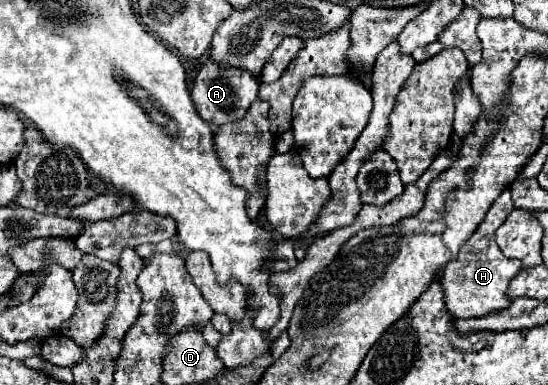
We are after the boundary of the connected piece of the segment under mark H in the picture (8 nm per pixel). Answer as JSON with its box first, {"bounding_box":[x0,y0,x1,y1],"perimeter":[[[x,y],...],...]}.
{"bounding_box":[441,189,521,319],"perimeter":[[[505,189],[491,205],[487,211],[483,223],[477,227],[477,231],[471,235],[471,239],[461,247],[457,261],[449,263],[443,269],[441,277],[441,287],[445,295],[445,307],[455,319],[467,319],[467,317],[477,317],[477,315],[489,315],[489,311],[497,311],[497,307],[505,307],[505,303],[511,303],[505,299],[505,291],[521,269],[519,259],[507,259],[501,249],[495,243],[495,231],[497,227],[503,225],[503,221],[509,217],[513,211],[513,199],[509,195],[509,189]]]}

